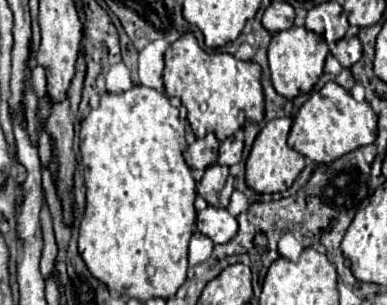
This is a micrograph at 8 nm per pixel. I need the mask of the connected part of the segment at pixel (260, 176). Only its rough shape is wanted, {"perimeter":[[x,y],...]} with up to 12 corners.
{"perimeter":[[290,118],[270,120],[246,160],[246,184],[284,192],[304,156],[286,144]]}

